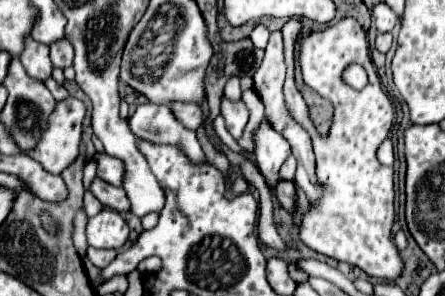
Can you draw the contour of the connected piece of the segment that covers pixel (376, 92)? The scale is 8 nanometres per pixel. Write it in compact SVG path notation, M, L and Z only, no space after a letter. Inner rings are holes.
M342 18L334 26L304 36L298 20L288 20L282 26L286 84L284 100L290 116L310 134L316 152L316 174L324 188L322 202L312 206L304 216L300 238L302 242L334 260L354 264L374 278L394 280L402 272L402 258L390 238L394 222L394 170L378 162L376 150L386 140L394 124L394 106L380 84L376 66L370 60L368 38L354 18ZM300 44L300 68L306 86L334 104L334 120L326 136L318 134L310 120L308 106L294 84L294 50ZM348 64L360 64L368 72L368 86L354 90L342 82L342 70Z

